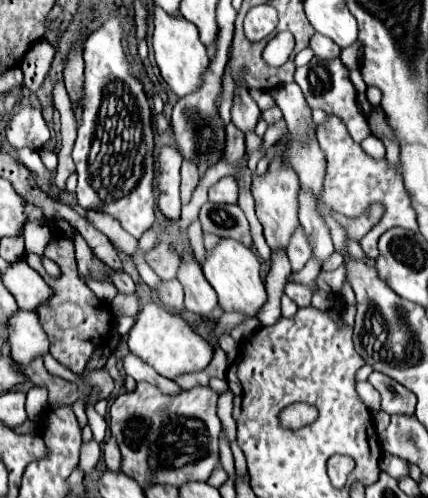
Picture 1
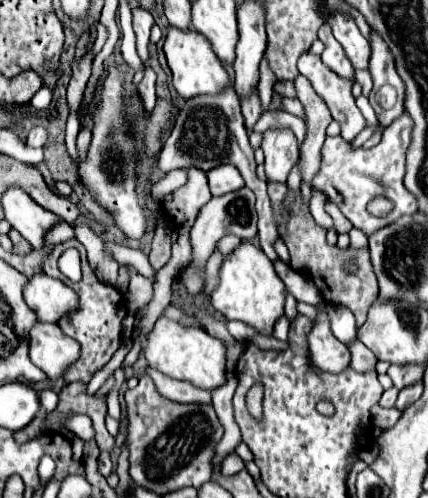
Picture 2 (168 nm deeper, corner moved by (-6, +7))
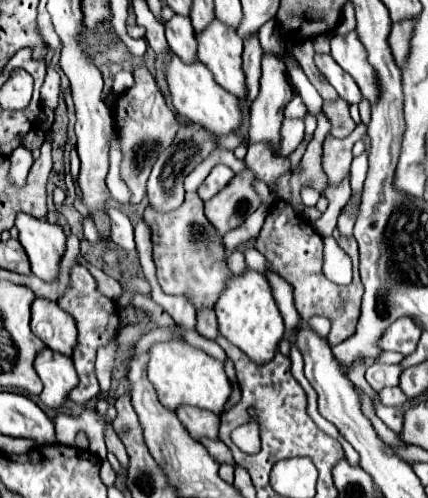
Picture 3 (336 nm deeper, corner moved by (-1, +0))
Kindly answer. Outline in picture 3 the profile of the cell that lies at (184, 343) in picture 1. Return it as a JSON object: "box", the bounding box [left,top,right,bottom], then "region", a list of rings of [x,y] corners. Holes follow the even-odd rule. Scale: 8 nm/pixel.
{"box":[147,339,231,415],"region":[[[183,339],[153,343],[149,349],[147,373],[149,381],[157,389],[161,403],[169,409],[175,409],[179,405],[193,405],[221,415],[223,405],[231,395],[231,383],[223,371],[223,361],[207,355],[205,351],[189,345]]]}

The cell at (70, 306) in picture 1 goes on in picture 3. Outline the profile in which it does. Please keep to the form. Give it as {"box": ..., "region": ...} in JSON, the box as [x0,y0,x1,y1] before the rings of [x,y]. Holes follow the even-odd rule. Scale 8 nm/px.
{"box":[57,265,119,405],"region":[[[73,265],[69,277],[71,277],[71,285],[65,291],[65,295],[59,297],[57,303],[59,303],[61,309],[65,309],[77,321],[79,337],[77,337],[77,345],[73,349],[73,363],[75,363],[75,369],[77,369],[77,375],[79,375],[79,385],[69,393],[69,397],[75,403],[85,405],[87,401],[91,401],[99,395],[99,383],[97,383],[97,377],[95,377],[95,353],[97,353],[99,347],[105,347],[115,337],[117,325],[119,325],[119,315],[117,315],[115,301],[111,301],[109,297],[105,297],[97,289],[97,283],[95,283],[93,275],[87,271],[87,267]]]}

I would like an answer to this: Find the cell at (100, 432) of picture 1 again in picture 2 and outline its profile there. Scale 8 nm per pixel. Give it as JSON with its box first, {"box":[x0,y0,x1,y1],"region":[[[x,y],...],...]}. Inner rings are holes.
{"box":[98,451,114,478],"region":[[[102,451],[98,458],[98,470],[106,478],[114,472],[110,454]]]}

